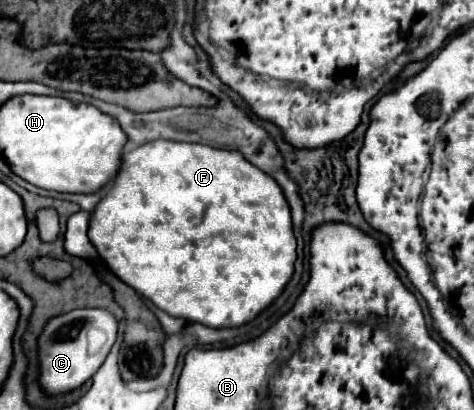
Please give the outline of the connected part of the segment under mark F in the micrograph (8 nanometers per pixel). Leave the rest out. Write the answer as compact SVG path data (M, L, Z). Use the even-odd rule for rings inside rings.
M155 139L151 143L145 143L129 153L123 153L121 167L117 175L113 177L105 197L95 205L91 213L91 227L89 227L89 241L97 247L99 257L107 263L107 267L129 287L133 287L139 295L153 301L159 309L173 317L181 317L193 323L201 323L207 327L235 327L251 321L259 311L263 311L267 305L273 303L273 299L279 297L283 287L293 275L293 263L297 259L295 255L295 237L293 237L293 225L291 225L291 211L287 207L287 201L281 193L281 187L269 177L263 175L255 165L247 163L243 155L237 151L227 149L215 149L209 145L195 145L195 143L179 143L179 141L167 141L167 139Z

